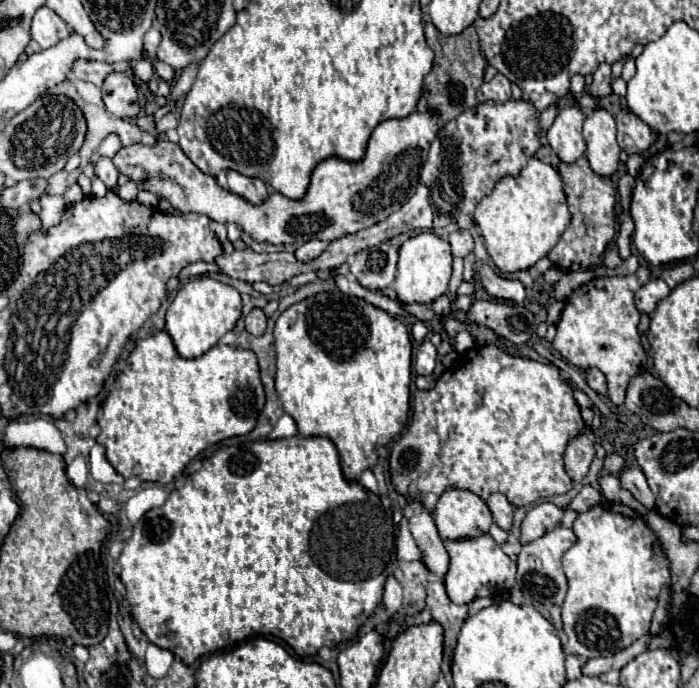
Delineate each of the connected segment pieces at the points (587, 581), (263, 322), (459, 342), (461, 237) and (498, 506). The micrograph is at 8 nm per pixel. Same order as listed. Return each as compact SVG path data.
M601 502L579 514L573 532L577 542L563 554L563 570L569 580L569 590L563 600L563 632L567 634L565 654L583 656L587 660L613 656L649 632L657 596L671 580L667 558L663 558L655 534L647 528L643 516L621 502Z
M255 308L251 310L247 316L245 316L245 330L253 336L263 336L265 334L265 328L267 328L267 318L263 314L263 310Z
M459 332L455 336L455 350L469 350L473 346L475 346L475 342L473 342L473 336L469 332Z
M455 230L449 234L453 256L467 256L473 250L473 236L469 230Z
M493 492L487 500L487 506L493 514L493 520L499 528L509 530L511 528L511 520L513 520L513 506L509 504L509 500L501 494L501 492Z

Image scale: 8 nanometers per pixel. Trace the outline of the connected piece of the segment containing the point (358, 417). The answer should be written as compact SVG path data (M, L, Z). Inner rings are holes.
M317 294L289 306L275 322L277 376L275 388L283 410L295 420L301 436L329 438L341 456L341 470L349 482L357 482L379 460L379 448L387 446L407 424L411 384L411 340L397 318L347 294Z

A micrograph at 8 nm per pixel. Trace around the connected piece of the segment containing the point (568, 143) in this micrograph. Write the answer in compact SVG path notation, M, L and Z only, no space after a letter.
M569 104L561 108L559 116L547 130L547 140L551 148L567 164L575 162L585 154L585 140L581 136L583 122L585 122L585 114L581 112L581 108L575 104Z

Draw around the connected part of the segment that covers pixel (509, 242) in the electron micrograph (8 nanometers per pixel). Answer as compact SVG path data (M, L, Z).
M529 158L519 178L503 178L503 182L497 182L495 190L479 202L473 218L491 260L501 272L529 270L557 244L571 220L563 188L565 184L553 166L539 162L539 158Z

